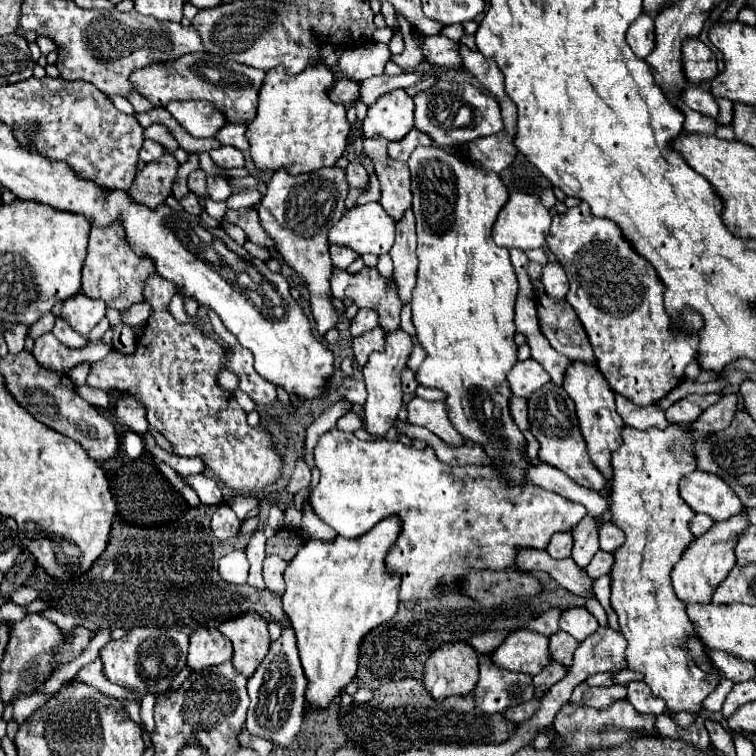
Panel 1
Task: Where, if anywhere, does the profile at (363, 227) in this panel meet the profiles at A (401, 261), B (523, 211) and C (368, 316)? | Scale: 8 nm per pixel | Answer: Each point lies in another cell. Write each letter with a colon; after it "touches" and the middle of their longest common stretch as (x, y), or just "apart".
A: touches (394, 238)
B: apart
C: apart

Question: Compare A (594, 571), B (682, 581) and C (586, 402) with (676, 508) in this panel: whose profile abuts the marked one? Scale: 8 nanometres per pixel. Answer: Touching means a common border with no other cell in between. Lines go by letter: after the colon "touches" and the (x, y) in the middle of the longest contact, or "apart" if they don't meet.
A: touches (612, 562)
B: touches (671, 577)
C: touches (612, 453)

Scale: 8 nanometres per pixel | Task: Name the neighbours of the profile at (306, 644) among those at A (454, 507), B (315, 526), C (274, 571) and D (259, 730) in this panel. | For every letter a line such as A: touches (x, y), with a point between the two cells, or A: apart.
A: touches (389, 549)
B: touches (323, 541)
C: touches (284, 579)
D: touches (301, 666)

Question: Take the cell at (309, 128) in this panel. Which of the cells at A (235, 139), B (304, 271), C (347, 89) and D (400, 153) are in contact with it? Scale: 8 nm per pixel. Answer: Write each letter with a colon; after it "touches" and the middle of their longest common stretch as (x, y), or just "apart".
A: touches (247, 137)
B: touches (304, 172)
C: touches (331, 99)
D: apart

